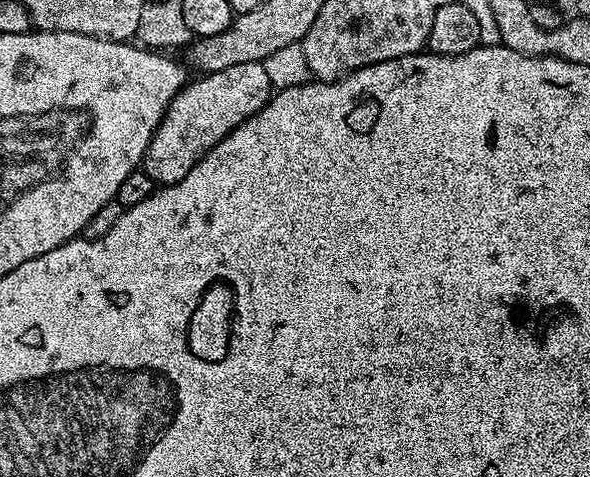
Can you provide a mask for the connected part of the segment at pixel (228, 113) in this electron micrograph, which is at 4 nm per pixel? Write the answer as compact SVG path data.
M261 62L235 64L220 72L202 74L198 79L187 81L180 93L168 104L166 115L160 120L156 132L142 157L140 169L148 172L158 186L171 186L188 172L213 146L220 144L237 126L244 124L272 97L272 87Z

